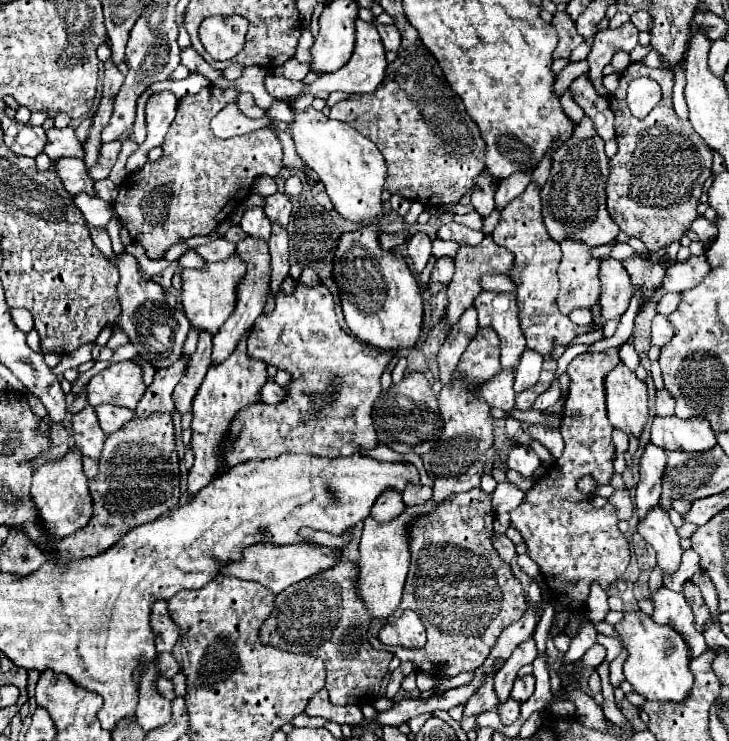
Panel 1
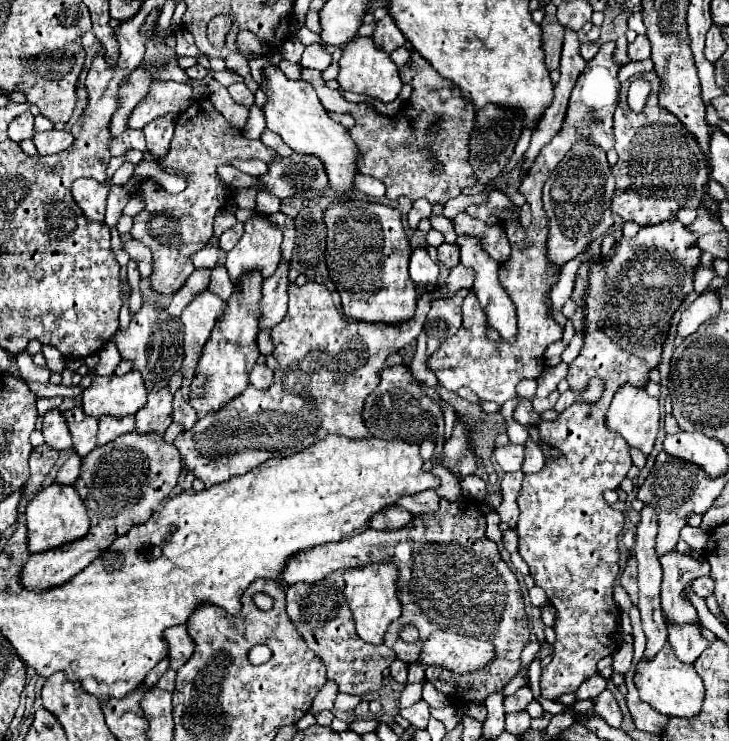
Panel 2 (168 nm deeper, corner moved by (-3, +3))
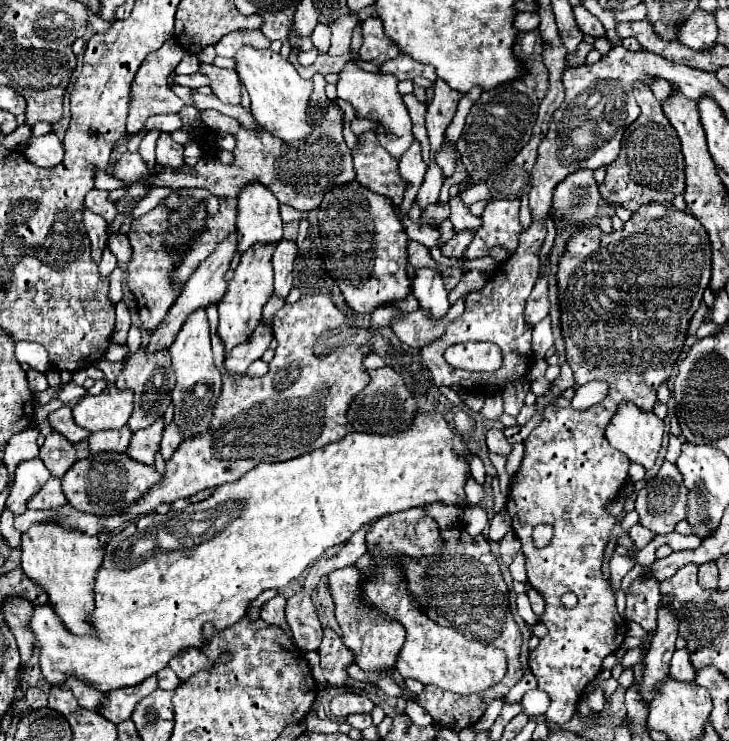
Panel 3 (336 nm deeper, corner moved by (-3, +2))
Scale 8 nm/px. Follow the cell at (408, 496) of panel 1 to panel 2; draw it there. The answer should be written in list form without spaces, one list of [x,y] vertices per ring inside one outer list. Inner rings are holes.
[[[425,490],[421,494],[415,494],[415,496],[405,496],[405,498],[399,498],[395,502],[395,506],[401,506],[405,510],[409,510],[411,514],[419,516],[419,514],[435,514],[439,510],[439,496],[435,490]]]

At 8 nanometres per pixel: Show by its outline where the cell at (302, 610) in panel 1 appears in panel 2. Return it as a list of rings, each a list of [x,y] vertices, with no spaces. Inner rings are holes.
[[[315,582],[289,586],[287,614],[303,634],[307,646],[323,660],[323,664],[327,666],[327,678],[339,686],[339,692],[361,696],[379,690],[383,670],[391,666],[395,652],[387,646],[369,646],[367,642],[361,642],[361,638],[357,638],[353,630],[353,616],[345,606],[343,592],[335,584]]]

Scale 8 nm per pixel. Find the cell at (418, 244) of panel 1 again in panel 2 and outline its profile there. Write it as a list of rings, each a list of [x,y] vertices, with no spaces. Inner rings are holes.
[[[423,246],[413,250],[411,262],[409,262],[409,274],[411,274],[411,280],[417,286],[437,284],[437,280],[439,280],[439,266],[429,258],[429,254],[427,254],[427,250]]]

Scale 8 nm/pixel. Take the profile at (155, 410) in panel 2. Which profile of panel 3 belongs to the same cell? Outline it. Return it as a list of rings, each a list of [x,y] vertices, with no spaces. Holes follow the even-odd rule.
[[[157,419],[153,425],[135,431],[127,449],[127,455],[141,461],[141,463],[153,463],[155,453],[159,451],[159,443],[161,443],[161,433],[163,433],[163,419]]]

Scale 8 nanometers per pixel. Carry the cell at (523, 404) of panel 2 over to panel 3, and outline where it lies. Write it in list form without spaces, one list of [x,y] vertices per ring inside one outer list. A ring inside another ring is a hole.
[[[527,379],[509,381],[507,387],[503,389],[505,413],[509,413],[511,417],[517,417],[517,413],[519,413],[521,407],[525,405],[525,395],[527,395],[527,391],[529,391],[529,383],[527,383]]]

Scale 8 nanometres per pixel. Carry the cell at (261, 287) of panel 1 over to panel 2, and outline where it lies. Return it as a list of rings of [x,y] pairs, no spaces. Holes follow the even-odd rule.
[[[253,210],[255,214],[245,222],[245,232],[237,246],[227,254],[227,272],[233,282],[243,274],[259,270],[263,278],[277,270],[281,260],[283,232],[269,220],[269,214]]]

